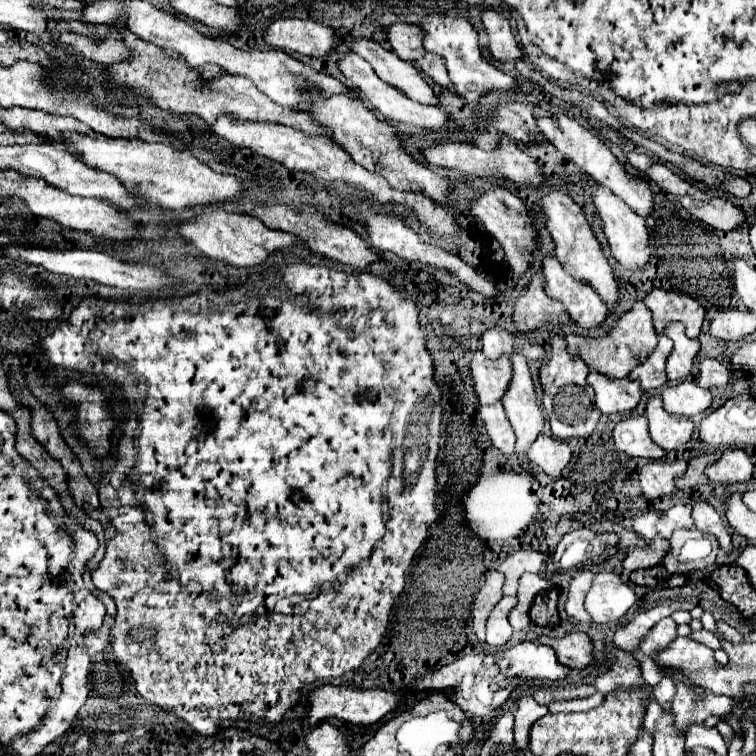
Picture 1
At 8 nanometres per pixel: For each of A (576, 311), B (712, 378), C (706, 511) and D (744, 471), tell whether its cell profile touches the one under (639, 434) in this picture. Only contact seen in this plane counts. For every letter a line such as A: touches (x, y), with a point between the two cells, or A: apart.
A: apart
B: apart
C: apart
D: apart

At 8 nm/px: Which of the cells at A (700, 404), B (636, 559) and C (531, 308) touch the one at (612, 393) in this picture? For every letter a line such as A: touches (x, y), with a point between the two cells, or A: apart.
A: apart
B: apart
C: apart

